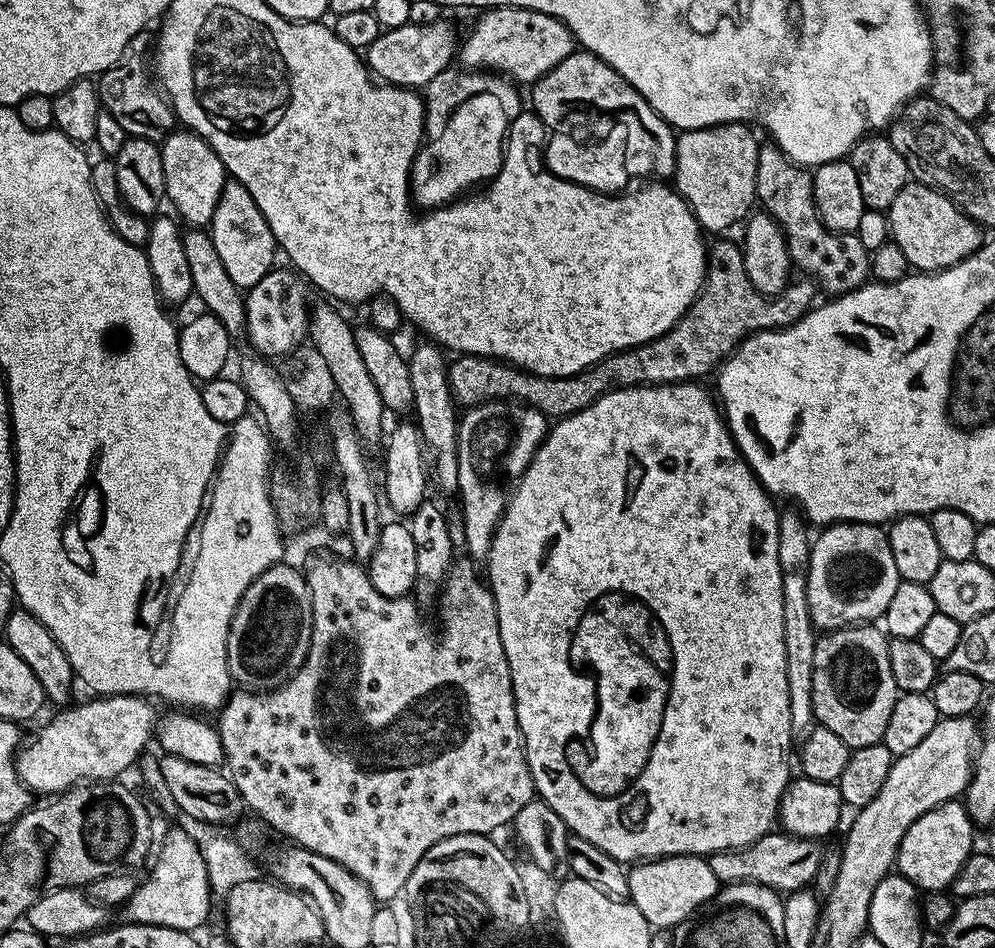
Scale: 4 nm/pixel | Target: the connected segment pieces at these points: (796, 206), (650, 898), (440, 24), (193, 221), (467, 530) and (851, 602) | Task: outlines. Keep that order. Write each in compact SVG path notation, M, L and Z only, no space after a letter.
M771 142L760 145L756 198L759 207L773 216L784 231L788 253L793 265L800 268L805 277L813 280L817 289L835 298L861 288L870 280L870 248L856 234L832 232L822 222L814 202L812 172L795 164L781 148Z
M663 856L660 860L633 863L628 868L628 900L656 930L670 930L695 916L716 897L721 887L720 880L714 878L714 870L710 870L702 856Z
M441 18L429 24L407 23L387 29L366 49L368 71L386 84L397 84L399 88L413 90L423 89L436 74L446 71L457 59L458 35L446 20Z
M174 130L159 145L162 169L165 174L165 197L167 203L172 203L175 215L179 217L185 225L188 226L208 226L216 205L218 205L219 195L222 194L222 188L226 181L224 163L214 154L214 150L195 132L191 130Z
M507 400L477 404L459 417L456 434L456 486L460 504L464 507L464 544L468 547L469 557L487 557L492 536L504 517L504 509L549 427L549 421L536 408Z
M837 522L827 525L821 532L824 533L812 541L806 582L806 602L810 602L812 625L821 633L826 633L851 628L853 624L879 621L901 581L898 566L894 566L894 554L890 554L887 531L879 524Z

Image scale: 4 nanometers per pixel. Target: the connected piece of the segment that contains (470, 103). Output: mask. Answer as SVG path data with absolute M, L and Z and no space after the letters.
M492 94L472 96L455 108L448 126L440 136L421 147L412 163L410 198L422 210L451 203L478 182L490 182L500 172L510 120L501 101Z

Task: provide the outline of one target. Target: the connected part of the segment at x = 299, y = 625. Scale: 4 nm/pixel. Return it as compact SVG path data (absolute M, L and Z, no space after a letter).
M288 562L275 564L270 570L258 574L246 594L234 610L234 618L228 631L228 674L233 685L250 692L275 692L304 665L306 654L310 650L312 637L312 603L308 583L299 567L291 568Z

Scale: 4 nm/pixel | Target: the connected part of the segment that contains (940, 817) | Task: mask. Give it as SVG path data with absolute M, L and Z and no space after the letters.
M959 799L947 800L940 807L922 814L922 818L906 830L906 838L902 838L902 846L896 855L895 871L906 877L921 893L943 893L974 851L972 828L974 821L967 807Z

